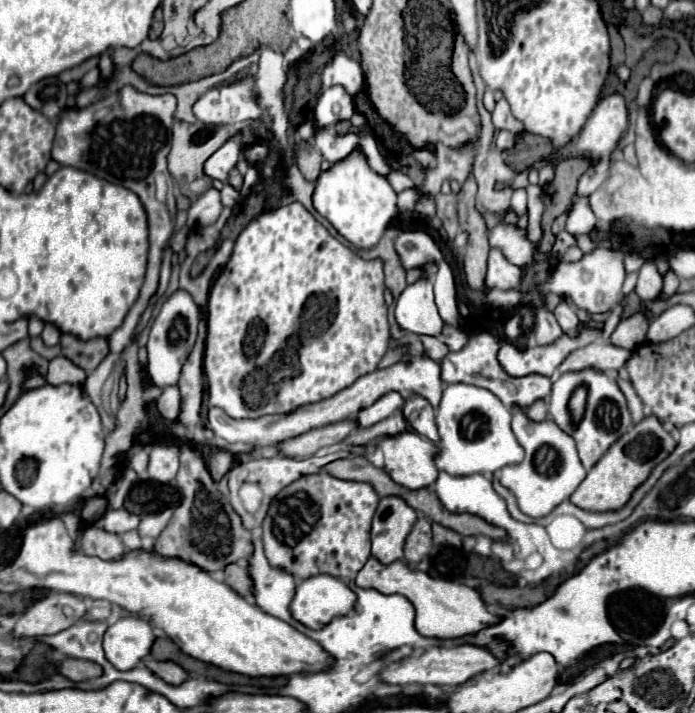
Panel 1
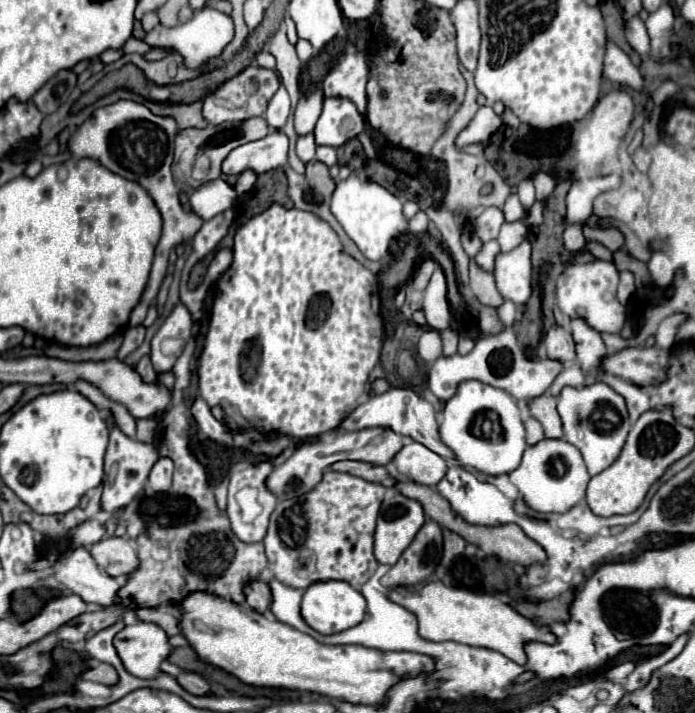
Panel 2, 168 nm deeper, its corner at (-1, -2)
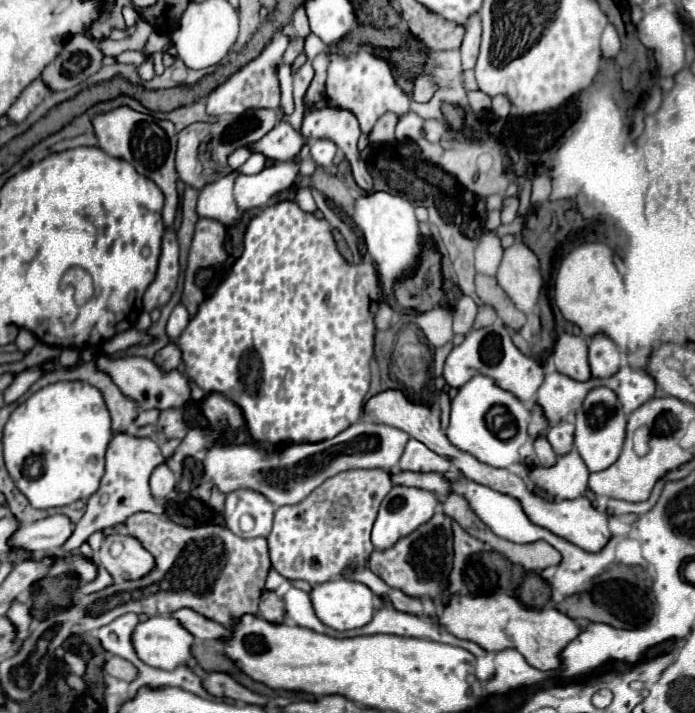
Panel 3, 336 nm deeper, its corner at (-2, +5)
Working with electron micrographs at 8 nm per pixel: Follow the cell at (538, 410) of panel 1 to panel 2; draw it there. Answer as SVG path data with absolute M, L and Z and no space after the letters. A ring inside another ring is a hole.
M527 417L523 425L525 425L525 429L527 429L527 443L529 443L529 445L533 445L533 443L537 443L539 439L543 439L543 437L545 437L543 427L541 427L541 423L539 423L537 419Z

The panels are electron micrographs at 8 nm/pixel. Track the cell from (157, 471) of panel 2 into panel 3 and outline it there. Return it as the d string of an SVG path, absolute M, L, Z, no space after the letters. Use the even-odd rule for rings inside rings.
M160 464L152 476L150 476L150 492L156 500L164 500L176 486L176 476L174 472L166 466L166 464Z

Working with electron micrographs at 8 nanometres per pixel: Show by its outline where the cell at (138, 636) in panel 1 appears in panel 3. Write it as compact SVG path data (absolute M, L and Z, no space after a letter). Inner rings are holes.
M152 616L146 622L140 622L134 632L134 648L140 660L162 670L174 670L176 666L186 664L192 658L192 642L194 636L172 616Z

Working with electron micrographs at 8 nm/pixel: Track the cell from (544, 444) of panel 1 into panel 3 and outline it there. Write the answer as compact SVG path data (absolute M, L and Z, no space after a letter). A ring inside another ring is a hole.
M576 450L568 456L558 456L556 466L552 468L536 466L530 472L536 486L552 494L556 500L574 500L576 496L582 496L588 488L588 476L590 472Z

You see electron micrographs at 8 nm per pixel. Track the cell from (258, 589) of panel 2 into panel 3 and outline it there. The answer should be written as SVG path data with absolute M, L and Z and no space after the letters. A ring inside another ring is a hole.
M264 590L260 600L260 616L272 624L284 622L284 602L274 592Z

